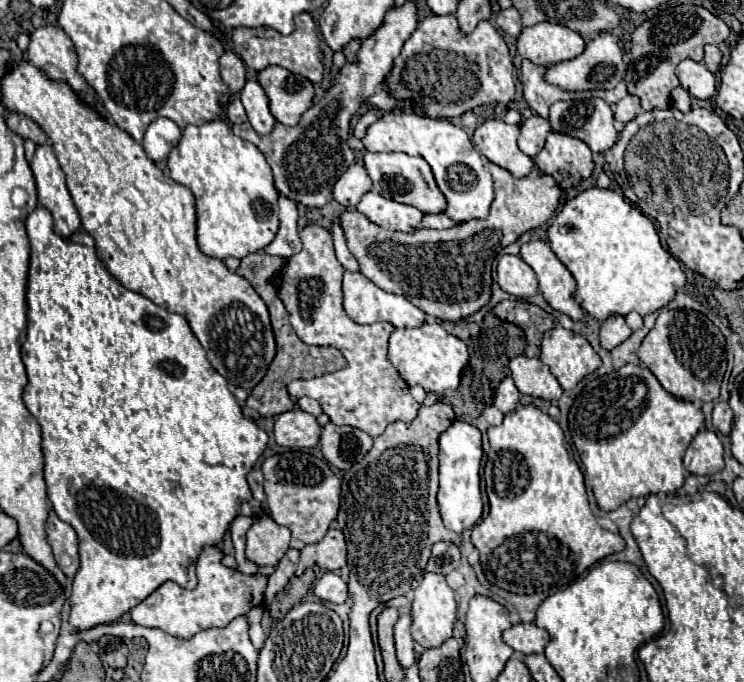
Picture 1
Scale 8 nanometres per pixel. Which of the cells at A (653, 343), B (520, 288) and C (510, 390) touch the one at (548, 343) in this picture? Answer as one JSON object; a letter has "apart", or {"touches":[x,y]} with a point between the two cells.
{"A":"apart","B":"apart","C":"apart"}

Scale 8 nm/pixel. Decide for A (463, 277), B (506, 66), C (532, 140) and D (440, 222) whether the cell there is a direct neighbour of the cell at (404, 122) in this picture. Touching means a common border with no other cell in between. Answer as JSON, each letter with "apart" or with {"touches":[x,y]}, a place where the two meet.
{"A":{"touches":[477,219]},"B":{"touches":[432,117]},"C":"apart","D":{"touches":[449,217]}}

